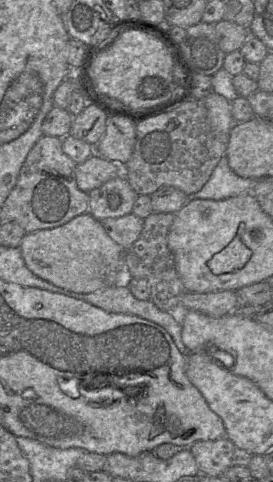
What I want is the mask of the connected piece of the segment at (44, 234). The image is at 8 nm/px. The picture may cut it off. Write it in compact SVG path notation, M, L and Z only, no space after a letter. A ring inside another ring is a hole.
M89 212L78 215L61 226L26 233L19 248L27 268L33 274L57 287L75 293L93 293L107 287L109 273L112 273L112 276L118 273L121 275L120 284L115 286L127 286L131 279L125 269L126 249L113 241L105 232L101 222Z

